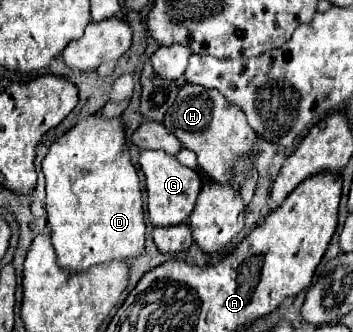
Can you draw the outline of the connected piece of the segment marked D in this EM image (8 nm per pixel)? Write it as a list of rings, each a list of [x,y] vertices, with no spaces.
[[[90,114],[78,118],[76,124],[58,136],[42,160],[46,176],[46,210],[52,234],[52,244],[58,264],[68,270],[88,270],[90,266],[110,260],[134,260],[144,250],[144,210],[140,194],[140,178],[130,160],[126,144],[126,122],[122,118],[104,118]]]

